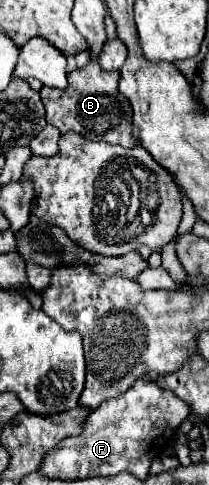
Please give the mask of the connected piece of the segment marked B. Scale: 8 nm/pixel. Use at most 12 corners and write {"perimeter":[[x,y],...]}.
{"perimeter":[[96,60],[40,90],[62,134],[136,146],[118,72]]}

